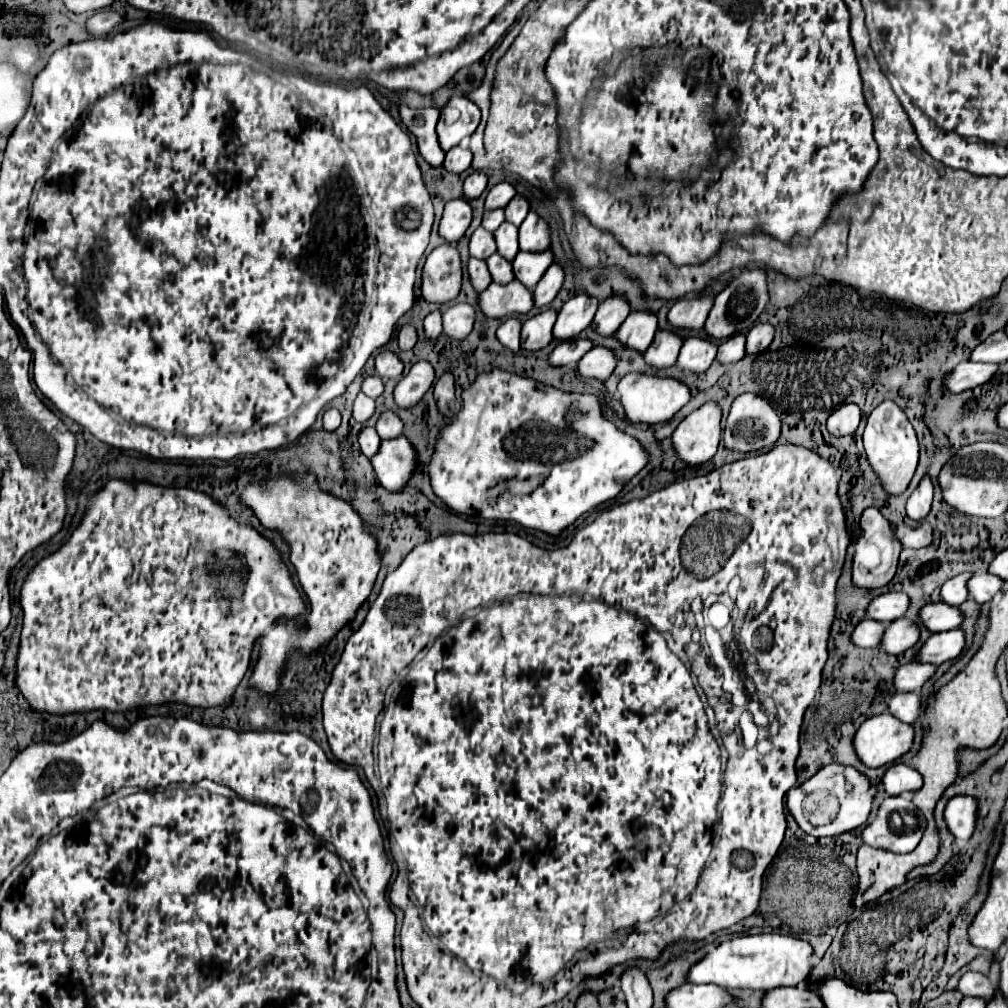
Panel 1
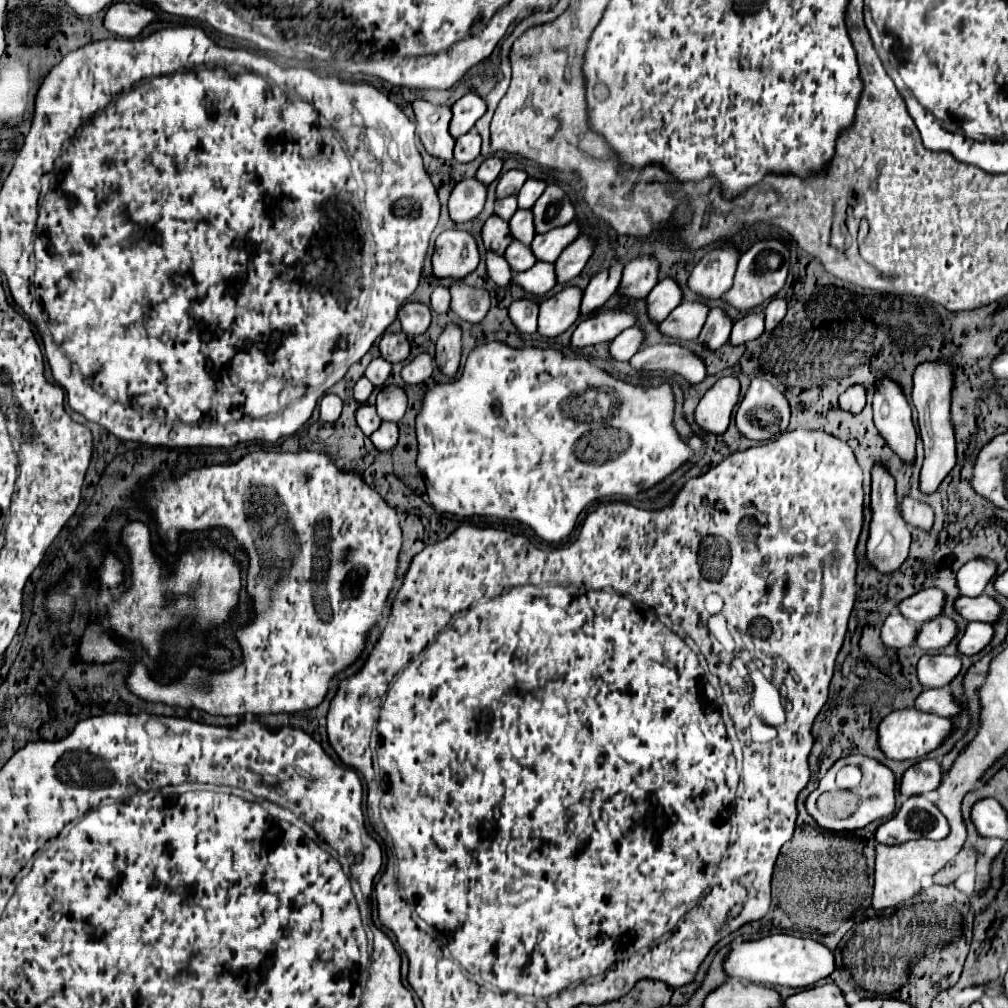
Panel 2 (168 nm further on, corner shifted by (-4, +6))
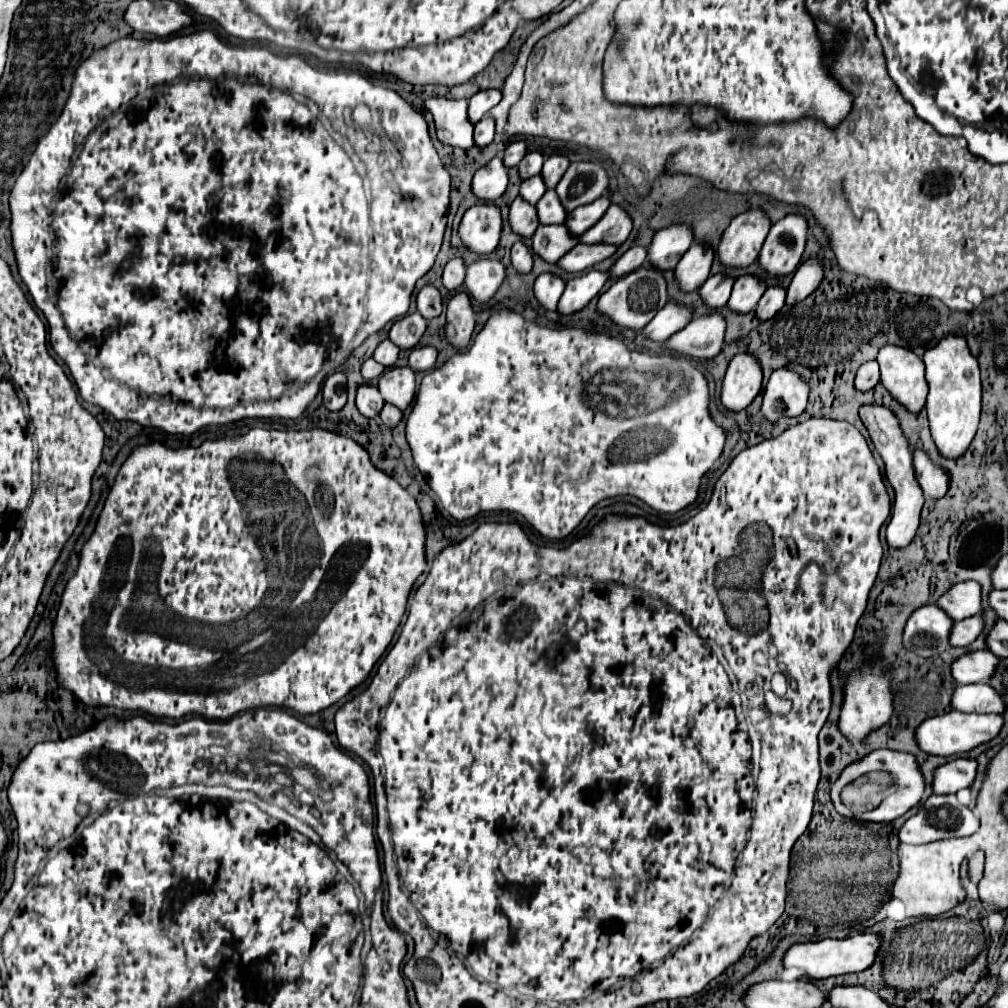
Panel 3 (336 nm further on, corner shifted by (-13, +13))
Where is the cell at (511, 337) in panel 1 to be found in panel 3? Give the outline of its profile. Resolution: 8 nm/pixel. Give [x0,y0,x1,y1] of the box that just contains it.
[534,273,564,311]

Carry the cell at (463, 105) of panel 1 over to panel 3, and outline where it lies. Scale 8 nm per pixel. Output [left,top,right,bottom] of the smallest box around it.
[468,89,502,123]

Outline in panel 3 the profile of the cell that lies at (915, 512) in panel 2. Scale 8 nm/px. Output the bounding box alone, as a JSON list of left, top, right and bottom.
[914,451,948,499]

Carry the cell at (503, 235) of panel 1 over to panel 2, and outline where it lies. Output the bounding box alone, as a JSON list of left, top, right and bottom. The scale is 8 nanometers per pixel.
[509,208,535,246]

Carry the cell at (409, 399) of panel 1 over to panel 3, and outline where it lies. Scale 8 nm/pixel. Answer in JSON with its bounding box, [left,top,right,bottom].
[410,347,438,371]

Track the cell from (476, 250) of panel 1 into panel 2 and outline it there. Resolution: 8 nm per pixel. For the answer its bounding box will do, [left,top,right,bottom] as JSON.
[481,214,513,254]

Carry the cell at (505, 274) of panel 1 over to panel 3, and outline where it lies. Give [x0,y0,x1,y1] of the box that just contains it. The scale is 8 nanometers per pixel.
[532,225,578,263]

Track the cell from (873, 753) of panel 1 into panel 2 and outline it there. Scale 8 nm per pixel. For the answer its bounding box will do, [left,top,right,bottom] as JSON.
[879,710,955,760]

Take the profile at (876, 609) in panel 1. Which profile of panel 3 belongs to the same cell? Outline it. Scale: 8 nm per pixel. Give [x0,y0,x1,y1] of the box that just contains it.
[936,581,982,621]

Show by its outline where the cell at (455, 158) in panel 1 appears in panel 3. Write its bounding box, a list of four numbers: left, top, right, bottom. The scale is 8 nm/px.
[474,117,494,147]

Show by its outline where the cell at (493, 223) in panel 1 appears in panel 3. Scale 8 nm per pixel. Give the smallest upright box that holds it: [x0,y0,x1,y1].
[520,175,546,205]

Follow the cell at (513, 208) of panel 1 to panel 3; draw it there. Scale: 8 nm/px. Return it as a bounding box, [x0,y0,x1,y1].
[542,155,568,189]

